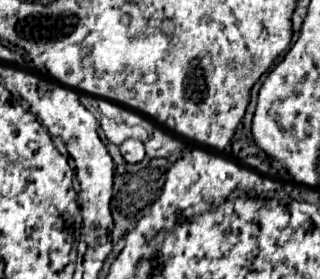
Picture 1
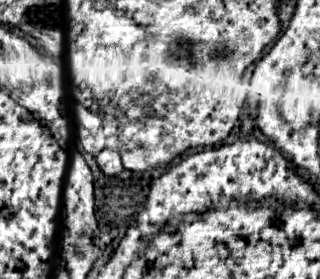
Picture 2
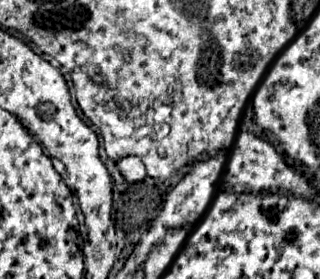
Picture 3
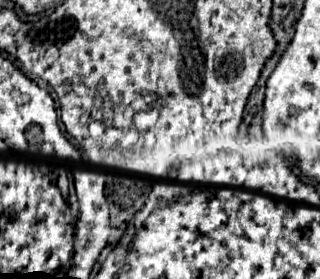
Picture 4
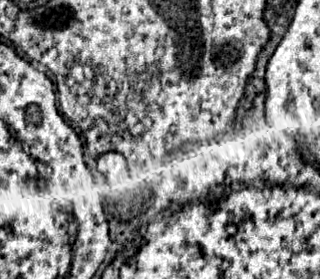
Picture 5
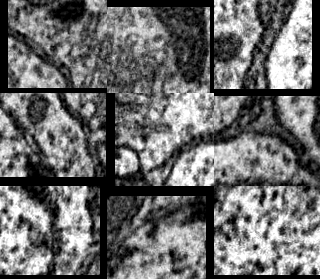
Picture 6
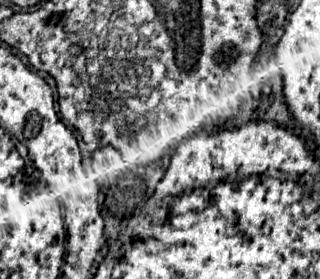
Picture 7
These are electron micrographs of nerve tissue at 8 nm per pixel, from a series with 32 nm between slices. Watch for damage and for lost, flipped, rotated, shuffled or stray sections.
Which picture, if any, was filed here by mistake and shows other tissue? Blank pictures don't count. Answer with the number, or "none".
none

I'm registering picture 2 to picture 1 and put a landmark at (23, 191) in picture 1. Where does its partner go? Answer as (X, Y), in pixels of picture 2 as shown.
(36, 203)

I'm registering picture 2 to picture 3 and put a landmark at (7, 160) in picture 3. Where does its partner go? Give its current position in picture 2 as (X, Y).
(17, 159)

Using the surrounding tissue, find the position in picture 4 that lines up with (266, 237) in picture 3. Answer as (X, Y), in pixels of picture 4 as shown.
(282, 231)

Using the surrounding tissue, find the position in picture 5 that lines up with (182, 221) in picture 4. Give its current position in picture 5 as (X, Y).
(184, 237)

